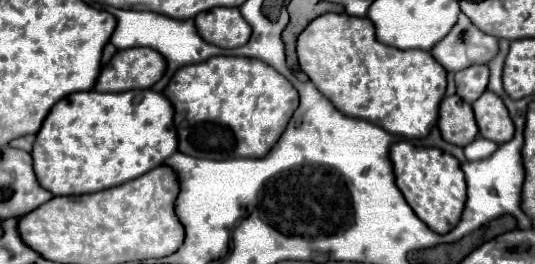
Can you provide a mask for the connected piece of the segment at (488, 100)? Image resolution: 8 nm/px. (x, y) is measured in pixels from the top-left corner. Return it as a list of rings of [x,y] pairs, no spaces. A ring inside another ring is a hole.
[[[484,91],[482,97],[476,103],[472,103],[472,109],[474,109],[478,133],[482,137],[486,137],[498,145],[512,139],[514,125],[512,125],[506,105],[502,103],[502,99],[498,95]]]

